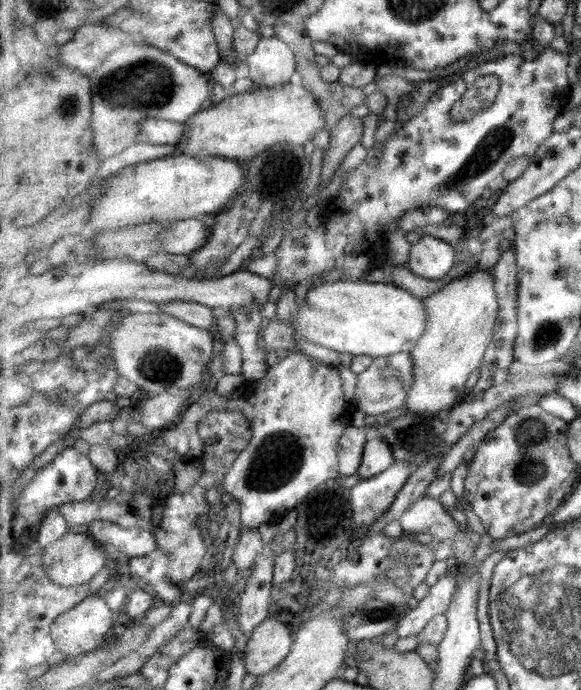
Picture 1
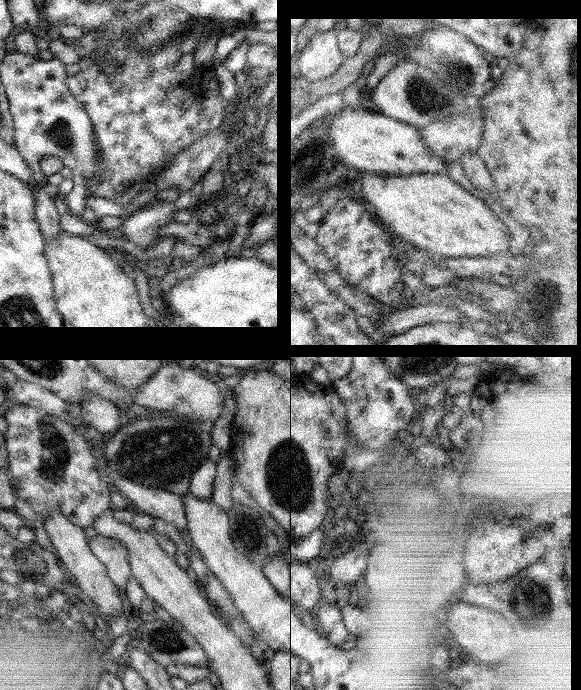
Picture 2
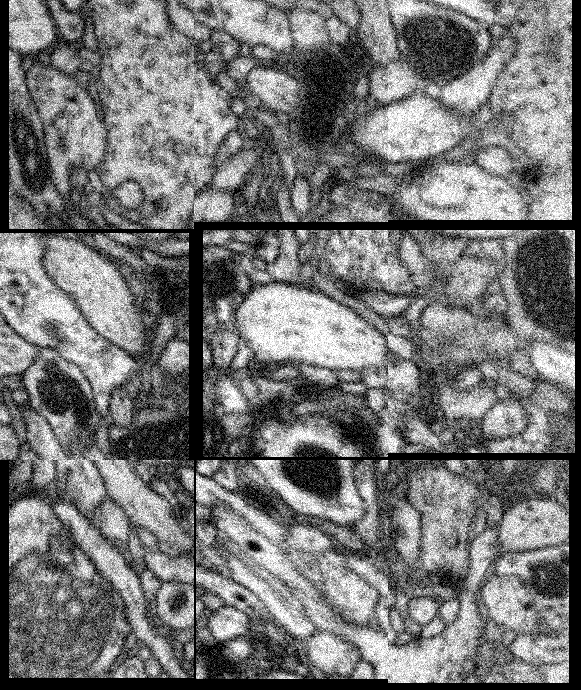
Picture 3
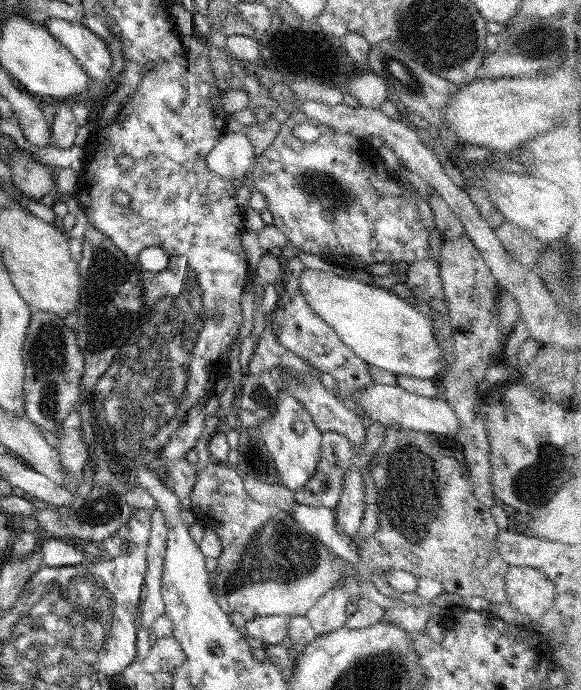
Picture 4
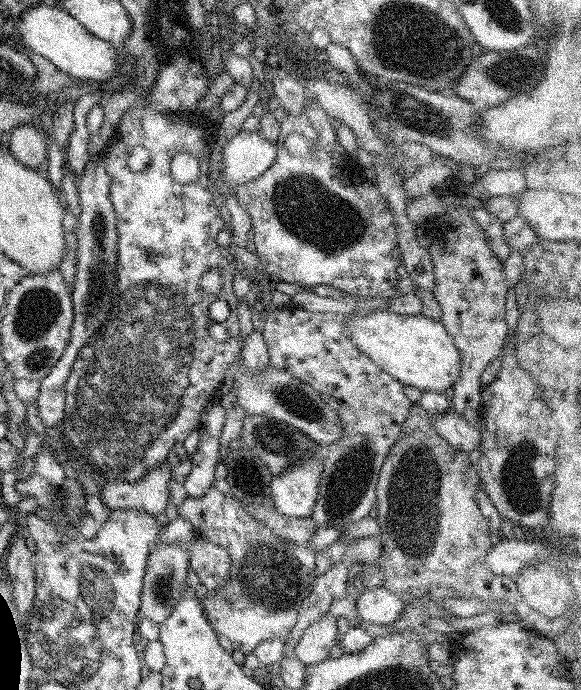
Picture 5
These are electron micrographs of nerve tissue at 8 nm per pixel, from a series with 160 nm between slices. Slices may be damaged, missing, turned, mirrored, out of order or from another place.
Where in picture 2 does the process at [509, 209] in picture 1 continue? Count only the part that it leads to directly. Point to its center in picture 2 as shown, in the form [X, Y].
[3, 156]

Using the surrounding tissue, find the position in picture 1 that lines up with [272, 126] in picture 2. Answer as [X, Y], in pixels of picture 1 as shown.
[305, 151]

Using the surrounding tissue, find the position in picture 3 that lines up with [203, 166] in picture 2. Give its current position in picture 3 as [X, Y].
[217, 177]

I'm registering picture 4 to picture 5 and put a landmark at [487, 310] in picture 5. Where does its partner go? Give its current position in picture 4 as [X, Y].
[493, 312]

